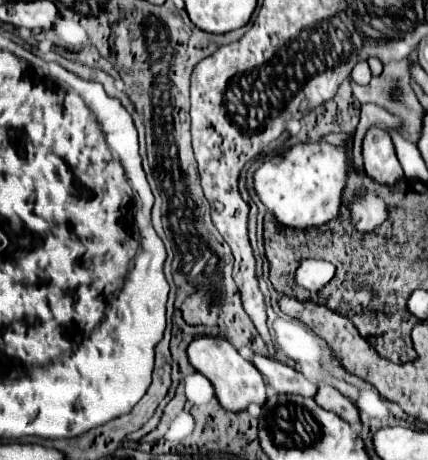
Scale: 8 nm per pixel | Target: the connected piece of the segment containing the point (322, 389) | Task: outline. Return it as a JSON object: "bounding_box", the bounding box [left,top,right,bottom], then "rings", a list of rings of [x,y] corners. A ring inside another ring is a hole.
{"bounding_box":[313,385,361,431],"rings":[[[319,385],[317,395],[313,397],[315,403],[327,411],[337,413],[341,419],[345,419],[349,425],[353,425],[355,431],[361,429],[361,421],[359,421],[359,411],[351,405],[351,401],[347,401],[347,397],[343,397],[335,387],[331,385]]]}

